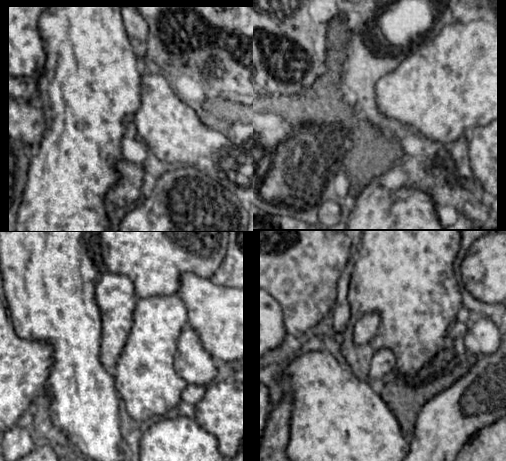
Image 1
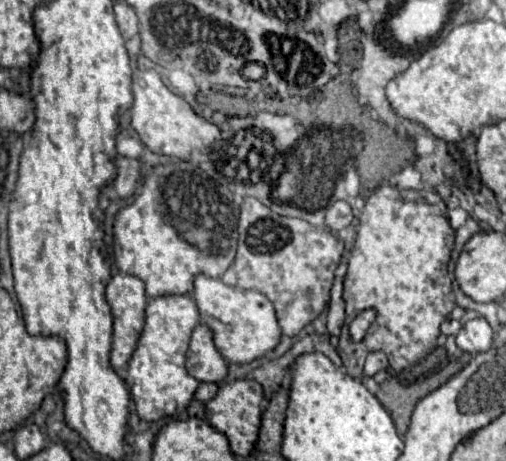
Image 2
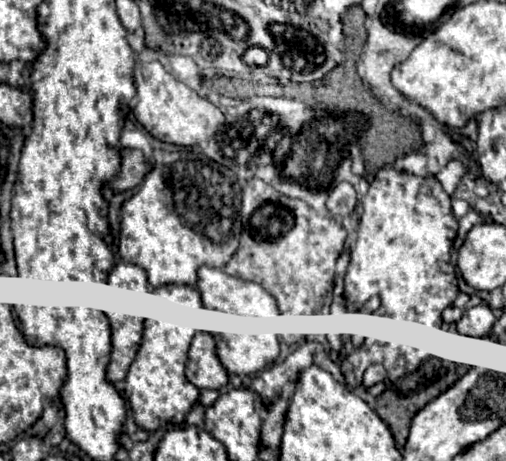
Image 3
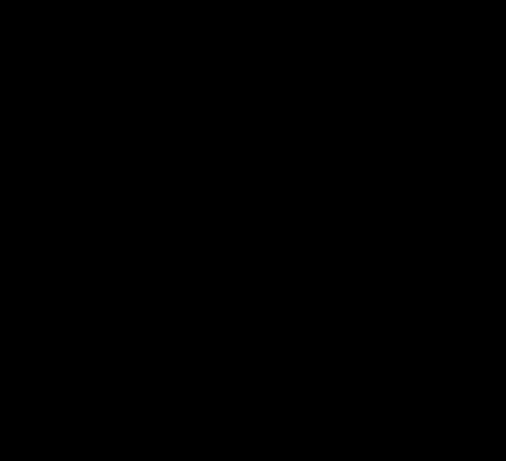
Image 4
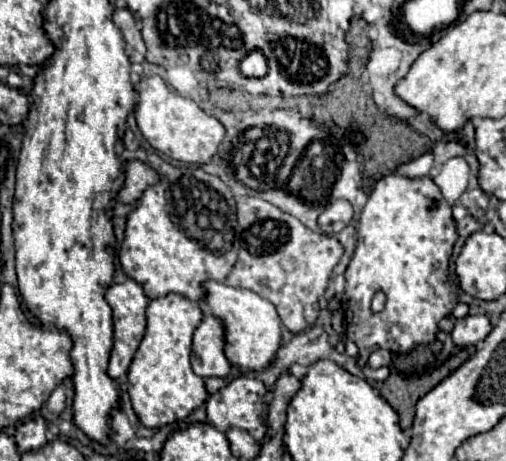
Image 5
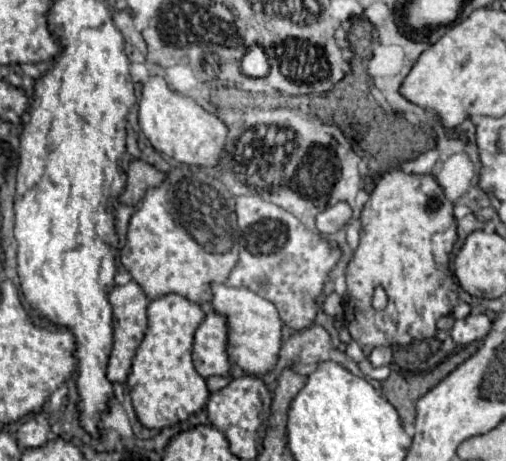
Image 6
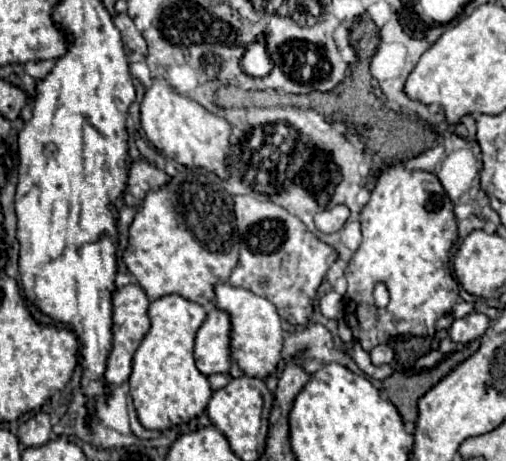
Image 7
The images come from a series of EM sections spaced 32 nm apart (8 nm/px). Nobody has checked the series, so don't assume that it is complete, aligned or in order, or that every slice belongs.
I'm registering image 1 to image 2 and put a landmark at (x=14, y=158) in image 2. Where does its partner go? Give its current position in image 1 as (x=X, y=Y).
(x=22, y=165)

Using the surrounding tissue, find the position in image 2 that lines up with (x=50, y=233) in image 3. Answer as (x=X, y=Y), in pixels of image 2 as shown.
(x=48, y=242)

